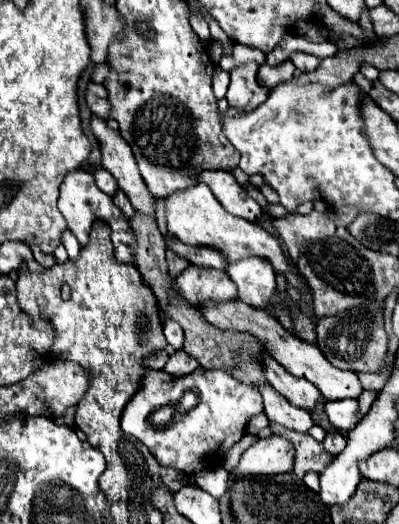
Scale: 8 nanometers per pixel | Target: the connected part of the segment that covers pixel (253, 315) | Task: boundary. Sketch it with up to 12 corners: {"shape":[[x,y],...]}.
{"shape":[[240,300],[208,304],[216,328],[248,332],[292,376],[326,400],[358,398],[354,372],[332,366],[318,346]]}

